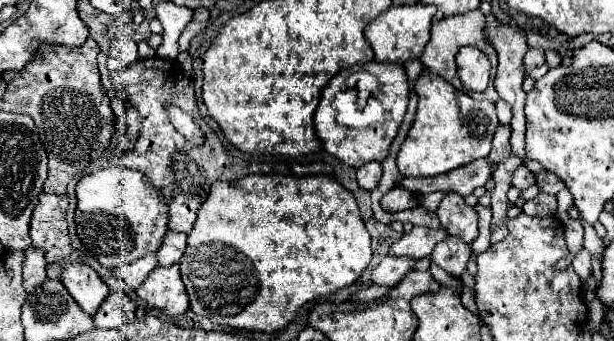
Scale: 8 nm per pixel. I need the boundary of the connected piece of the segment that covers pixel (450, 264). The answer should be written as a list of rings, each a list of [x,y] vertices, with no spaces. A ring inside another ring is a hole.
[[[453,235],[439,241],[431,253],[431,261],[451,275],[461,275],[469,259],[471,259],[471,247]]]

